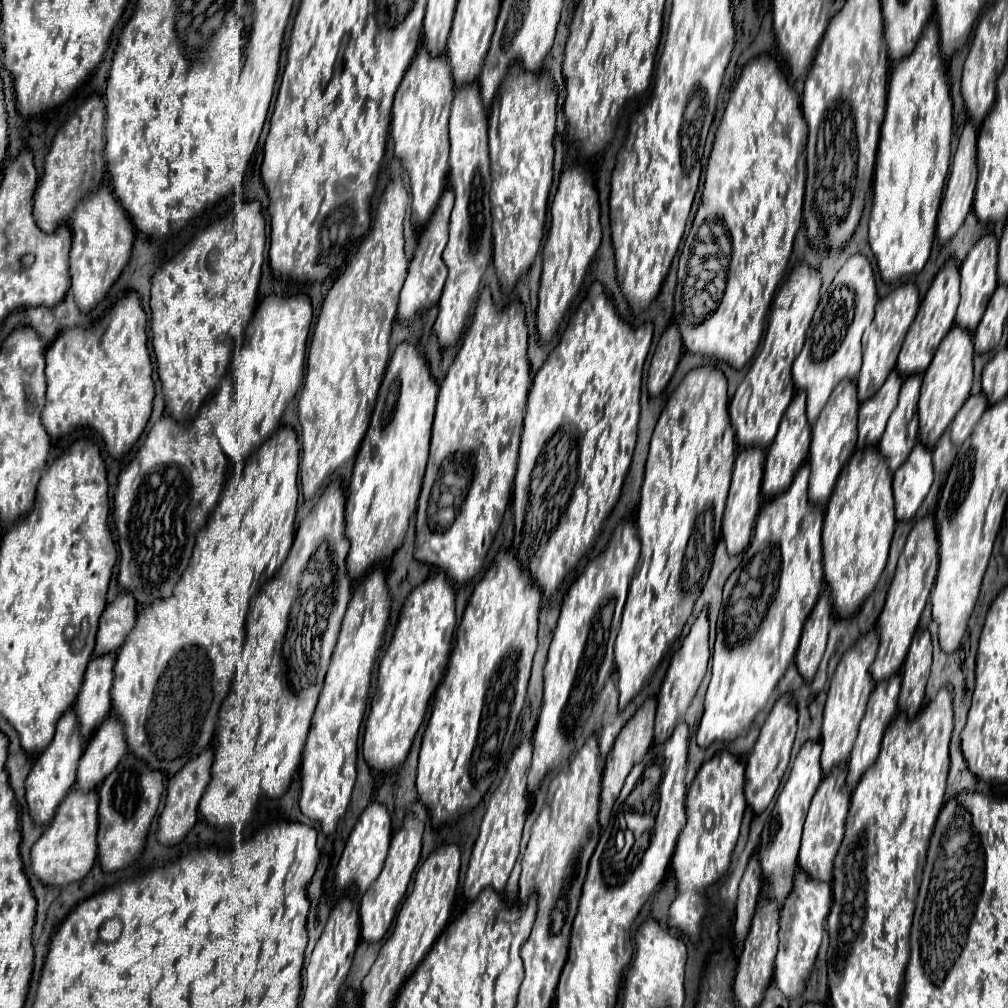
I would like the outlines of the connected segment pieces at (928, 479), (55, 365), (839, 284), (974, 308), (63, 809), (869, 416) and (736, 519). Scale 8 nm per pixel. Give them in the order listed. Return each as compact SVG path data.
M921 442L915 444L907 460L893 474L893 496L897 520L911 520L925 500L933 482L931 450Z
M135 290L125 292L91 328L67 328L61 330L45 352L45 376L47 376L47 402L43 410L43 426L51 438L61 438L77 426L91 426L97 430L105 442L107 452L113 458L121 458L137 442L151 414L153 406L153 378L151 378L151 358L147 350L147 320L141 308L139 294Z
M851 256L837 272L829 290L821 296L815 310L811 328L807 332L805 346L793 362L793 382L797 388L807 392L807 418L815 424L821 408L825 406L831 390L843 378L857 378L861 368L861 336L873 320L873 308L877 304L875 276L865 256Z
M995 234L983 236L967 254L967 258L961 264L961 302L957 308L955 324L963 326L965 330L973 332L979 324L979 318L983 316L983 310L995 292L997 286L997 238Z
M73 786L67 792L63 802L55 810L53 820L49 822L41 838L31 848L31 866L35 876L43 884L65 886L83 880L89 874L97 858L97 842L95 842L97 808L99 808L99 796L95 790L83 792L79 786Z
M891 370L885 384L867 402L859 406L859 442L857 446L877 444L885 430L885 424L897 406L897 396L903 380L897 370Z
M757 446L753 448L743 448L737 454L735 466L733 466L733 478L731 478L731 490L725 506L725 516L723 516L723 540L727 544L727 554L737 556L741 554L749 540L751 540L751 530L755 524L755 516L761 504L761 476L763 476L763 462L765 462L765 452Z

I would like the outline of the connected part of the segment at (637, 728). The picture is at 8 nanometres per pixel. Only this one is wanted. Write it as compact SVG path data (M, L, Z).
M647 698L643 702L641 708L637 708L635 716L623 726L623 730L619 732L607 762L605 762L605 770L603 770L603 784L601 784L601 810L599 810L599 818L601 818L601 826L607 826L609 818L611 818L611 808L623 788L623 782L627 778L627 774L631 772L631 768L641 762L641 758L647 754L651 740L653 740L653 718L655 718L655 698Z

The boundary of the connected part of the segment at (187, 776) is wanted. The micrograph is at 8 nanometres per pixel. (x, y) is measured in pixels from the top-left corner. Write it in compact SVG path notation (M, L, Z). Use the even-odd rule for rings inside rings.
M207 748L199 756L195 756L191 762L187 762L175 776L169 778L165 808L159 816L159 830L157 830L157 838L161 844L181 842L187 836L187 832L193 828L193 824L197 822L199 800L201 800L201 794L203 794L209 778L211 778L211 762L213 762L213 750Z

